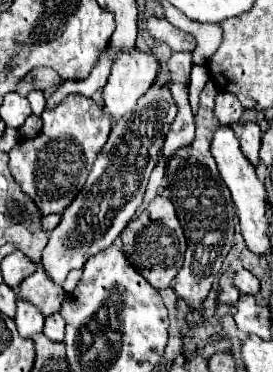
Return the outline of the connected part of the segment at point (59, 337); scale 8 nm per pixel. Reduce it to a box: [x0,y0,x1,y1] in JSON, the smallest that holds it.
[44,313,64,341]

